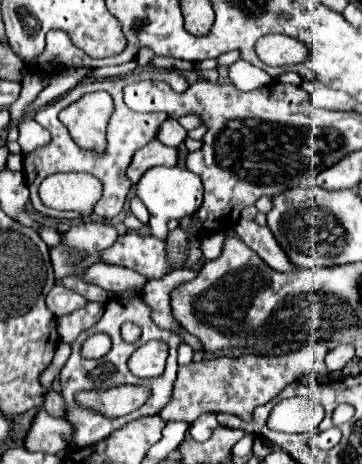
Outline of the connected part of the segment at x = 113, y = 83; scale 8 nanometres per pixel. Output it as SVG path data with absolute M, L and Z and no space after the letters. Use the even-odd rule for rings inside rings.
M140 70L140 72L134 72L134 74L128 74L124 78L106 78L104 80L94 80L94 82L82 82L78 84L76 88L72 88L70 92L66 92L64 96L60 96L58 100L54 100L54 104L48 104L44 108L40 108L34 116L34 120L44 126L50 134L52 134L52 142L44 148L38 148L30 154L24 156L24 176L26 176L26 184L30 188L30 202L32 206L44 214L44 216L50 216L50 218L74 218L72 214L68 212L58 212L58 210L48 210L40 200L38 200L38 186L40 182L50 176L50 174L56 174L56 172L88 172L96 178L100 178L100 182L104 184L104 194L100 198L100 202L96 204L94 208L94 214L98 214L100 218L112 218L116 216L122 208L124 208L124 200L132 188L132 182L130 178L126 176L126 170L132 162L132 156L138 148L146 146L152 138L156 138L156 132L160 128L160 124L168 118L166 112L152 112L152 114L140 114L140 112L132 112L126 104L124 104L124 86L132 84L132 82L140 82L140 80L162 80L166 84L170 85L176 92L183 92L188 88L188 82L176 74L176 72L164 72L164 70ZM96 90L106 90L112 98L114 98L114 114L110 118L110 124L108 124L108 132L106 132L106 150L100 154L100 152L86 152L82 150L70 136L70 132L66 130L66 126L58 120L58 114L62 108L66 108L68 104L72 104L76 100L76 96L84 96L88 92L96 92Z

